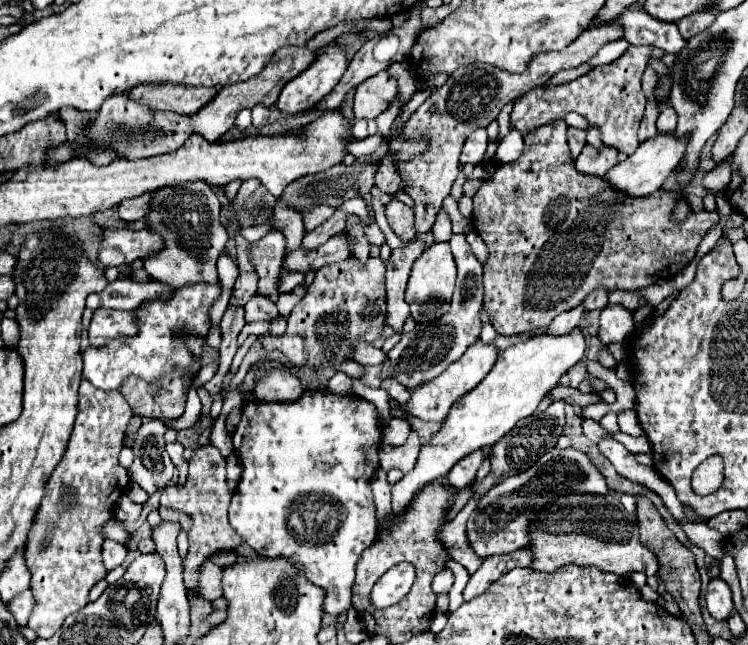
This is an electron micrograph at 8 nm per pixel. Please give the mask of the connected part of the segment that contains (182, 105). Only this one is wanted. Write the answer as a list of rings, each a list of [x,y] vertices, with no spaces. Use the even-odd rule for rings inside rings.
[[[143,84],[141,88],[133,88],[129,92],[131,100],[143,102],[153,110],[169,110],[183,116],[193,116],[199,112],[213,96],[217,96],[215,88],[181,88],[181,84]]]

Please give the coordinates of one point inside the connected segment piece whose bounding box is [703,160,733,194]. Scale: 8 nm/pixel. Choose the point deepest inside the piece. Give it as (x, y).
(718, 179)

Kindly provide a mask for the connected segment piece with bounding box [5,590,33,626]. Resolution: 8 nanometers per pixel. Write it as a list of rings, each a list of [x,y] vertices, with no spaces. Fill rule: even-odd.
[[[25,590],[25,592],[17,594],[13,600],[9,600],[5,606],[9,608],[9,612],[13,612],[17,624],[23,626],[23,624],[27,624],[29,612],[31,612],[31,608],[33,608],[33,594],[31,594],[29,590]]]

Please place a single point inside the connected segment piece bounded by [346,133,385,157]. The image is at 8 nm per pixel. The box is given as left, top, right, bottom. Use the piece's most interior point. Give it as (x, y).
(367, 146)

